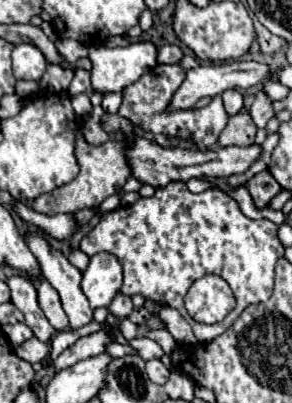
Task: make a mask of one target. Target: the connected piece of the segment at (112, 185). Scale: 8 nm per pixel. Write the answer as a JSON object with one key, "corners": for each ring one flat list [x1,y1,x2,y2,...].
{"corners":[[79,128,77,138,75,138,75,158,79,164,79,174,69,184,55,188,55,192,49,192,49,194,35,198,33,210,41,212,41,214,49,214,49,216,73,214,73,212,83,210,83,208,97,208,105,198,121,192,127,178,131,176,131,166,127,160,127,148,131,148,131,144,133,142,127,138,113,138,105,144,91,146,83,136,83,128]]}

